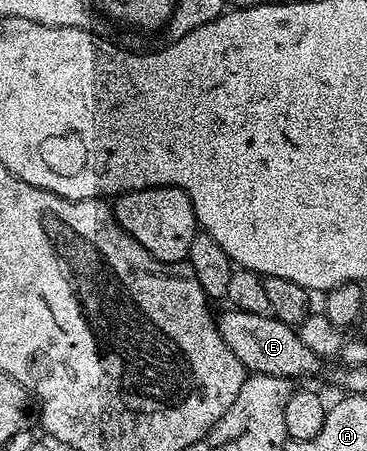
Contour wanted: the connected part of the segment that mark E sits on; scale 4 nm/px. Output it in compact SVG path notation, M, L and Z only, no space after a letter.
M226 310L218 312L217 315L221 341L229 345L233 357L237 357L237 361L241 361L241 365L248 372L269 377L285 377L292 381L297 381L301 375L318 373L321 356L305 346L305 341L301 341L294 326L283 323L272 314Z

